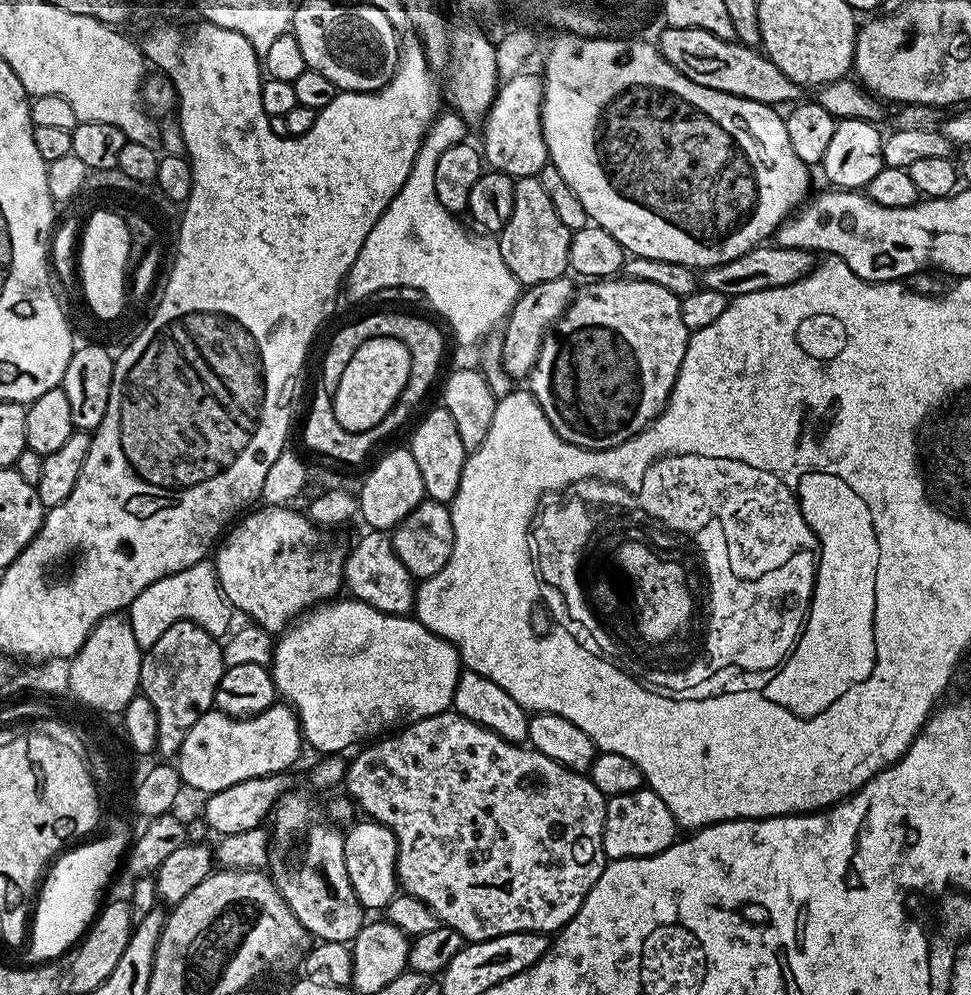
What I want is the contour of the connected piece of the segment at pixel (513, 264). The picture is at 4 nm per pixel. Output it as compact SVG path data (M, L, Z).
M521 176L514 183L514 210L506 226L498 233L502 262L522 286L559 280L569 271L572 232L558 218L539 176Z

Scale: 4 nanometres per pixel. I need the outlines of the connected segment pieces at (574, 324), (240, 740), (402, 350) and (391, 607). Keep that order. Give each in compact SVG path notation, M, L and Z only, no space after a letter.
M605 278L589 283L587 286L589 288L585 292L577 291L573 295L571 304L568 305L564 315L554 325L554 334L544 337L536 364L532 367L532 375L527 377L526 384L532 396L538 402L538 406L542 406L542 414L546 414L550 426L554 426L554 430L562 439L579 448L606 450L626 442L631 436L636 436L660 415L661 410L670 398L674 382L678 378L678 370L682 366L682 358L686 354L690 333L682 322L682 314L680 313L681 297L670 294L670 290L666 290L654 282L629 280L627 278Z
M277 702L257 716L228 716L211 711L202 714L186 734L178 753L180 779L196 792L211 794L235 783L284 772L300 756L302 733L298 717L287 703Z
M375 336L361 340L354 358L346 362L342 378L331 393L334 417L340 426L350 432L370 430L386 418L395 406L403 387L410 378L410 350L394 336Z
M368 530L365 536L353 546L352 552L347 553L344 561L344 575L342 577L346 588L349 588L355 599L366 602L377 608L379 612L386 612L389 616L409 615L416 607L417 581L402 566L398 554L394 554L392 537L384 530Z

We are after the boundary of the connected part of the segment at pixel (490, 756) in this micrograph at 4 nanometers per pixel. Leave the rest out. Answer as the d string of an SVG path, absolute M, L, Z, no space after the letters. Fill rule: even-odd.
M455 710L439 712L430 718L405 723L399 730L361 747L360 750L361 752L346 764L342 784L348 787L347 795L358 805L359 811L360 808L364 811L363 815L367 819L386 825L394 834L396 879L399 887L407 895L426 902L426 906L430 906L430 910L443 927L454 929L468 942L494 939L499 935L515 932L556 934L572 921L574 914L578 914L586 894L590 894L594 882L598 882L606 863L602 846L606 797L585 773L571 772L566 766L554 762L554 758L546 758L546 754L536 751L531 746L506 742L489 728L478 726L478 722L470 722L470 718L458 714Z

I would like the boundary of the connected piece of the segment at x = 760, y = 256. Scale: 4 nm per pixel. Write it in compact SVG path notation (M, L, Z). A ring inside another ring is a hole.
M765 242L730 262L722 262L713 268L703 269L699 277L703 287L718 290L718 294L726 294L731 298L742 294L754 294L758 290L790 286L809 276L817 267L818 256L815 252L801 248L782 248L775 242Z

